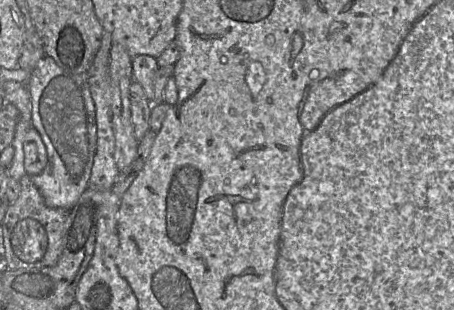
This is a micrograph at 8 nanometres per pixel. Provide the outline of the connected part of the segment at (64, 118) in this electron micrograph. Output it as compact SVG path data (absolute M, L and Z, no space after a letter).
M48 56L38 61L25 83L30 94L31 125L39 133L46 147L47 165L44 170L31 177L32 183L51 208L70 210L87 189L97 149L97 125L95 106L85 74L75 75L60 68Z

